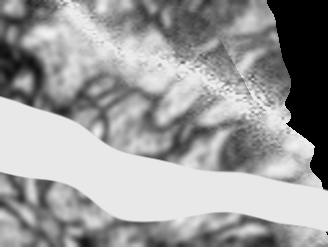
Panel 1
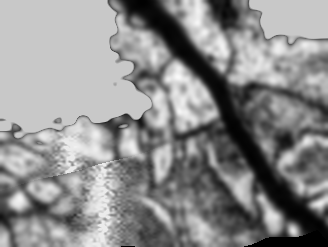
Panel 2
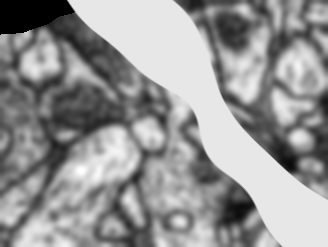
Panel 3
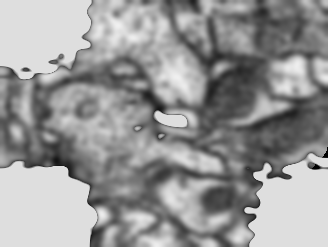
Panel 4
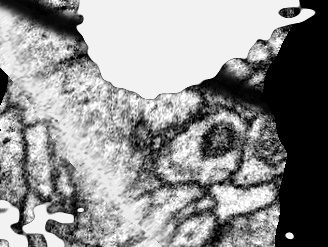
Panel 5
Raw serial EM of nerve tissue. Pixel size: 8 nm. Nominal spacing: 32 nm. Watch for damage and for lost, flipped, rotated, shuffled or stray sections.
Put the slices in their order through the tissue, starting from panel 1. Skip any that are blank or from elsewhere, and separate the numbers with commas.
1, 2, 3, 4, 5

